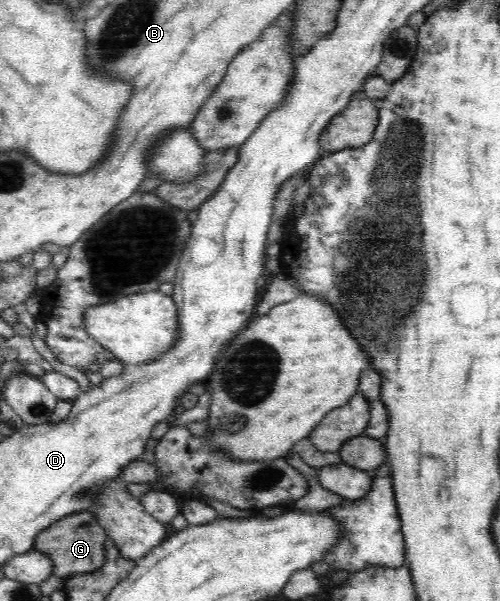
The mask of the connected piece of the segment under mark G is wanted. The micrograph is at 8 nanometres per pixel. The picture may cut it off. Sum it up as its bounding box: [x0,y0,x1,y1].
[33,511,108,580]

